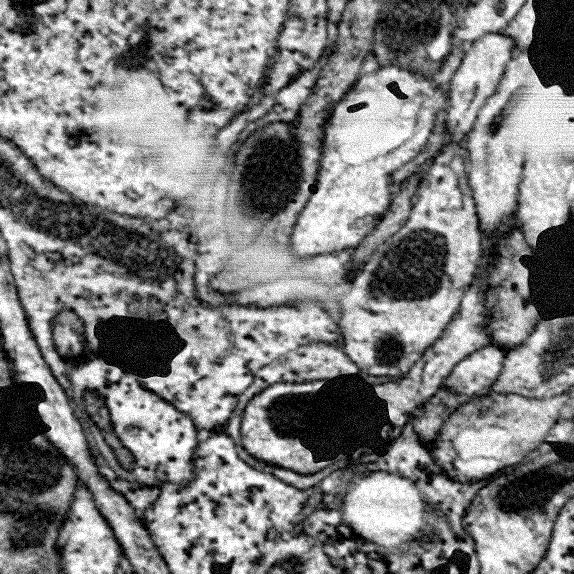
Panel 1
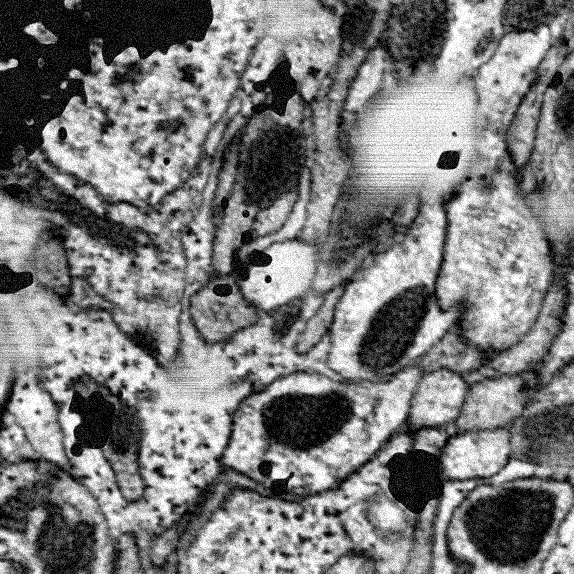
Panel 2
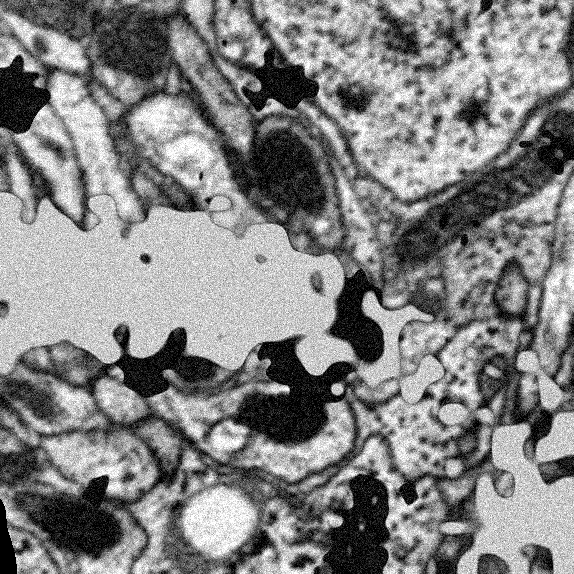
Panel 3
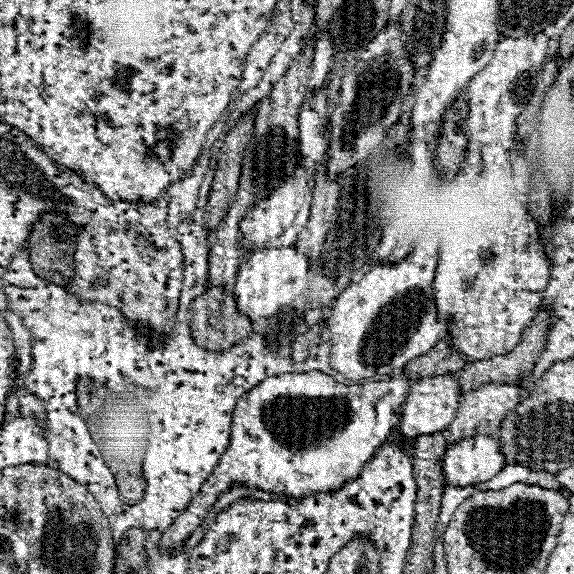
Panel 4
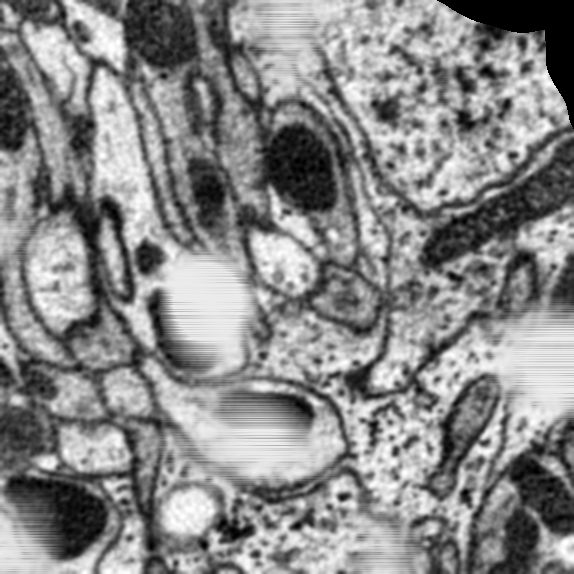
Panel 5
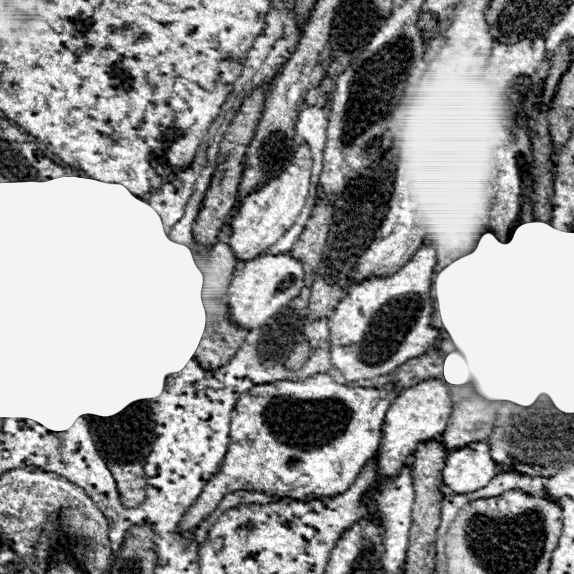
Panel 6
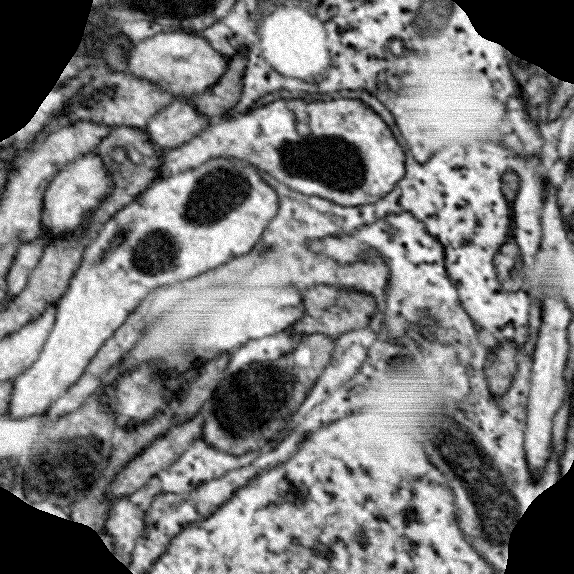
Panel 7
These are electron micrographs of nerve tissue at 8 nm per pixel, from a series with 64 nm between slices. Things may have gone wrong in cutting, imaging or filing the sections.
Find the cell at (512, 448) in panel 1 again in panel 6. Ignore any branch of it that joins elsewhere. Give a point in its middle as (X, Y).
(469, 469)

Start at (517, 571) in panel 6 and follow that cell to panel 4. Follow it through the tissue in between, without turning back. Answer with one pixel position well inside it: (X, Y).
(498, 546)

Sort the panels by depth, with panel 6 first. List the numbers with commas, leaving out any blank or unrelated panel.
6, 4, 2, 5, 7, 3, 1

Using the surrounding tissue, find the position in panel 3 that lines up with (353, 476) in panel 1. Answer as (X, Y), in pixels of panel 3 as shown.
(245, 483)

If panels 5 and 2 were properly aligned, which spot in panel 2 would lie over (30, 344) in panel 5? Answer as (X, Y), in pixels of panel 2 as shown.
(543, 344)

